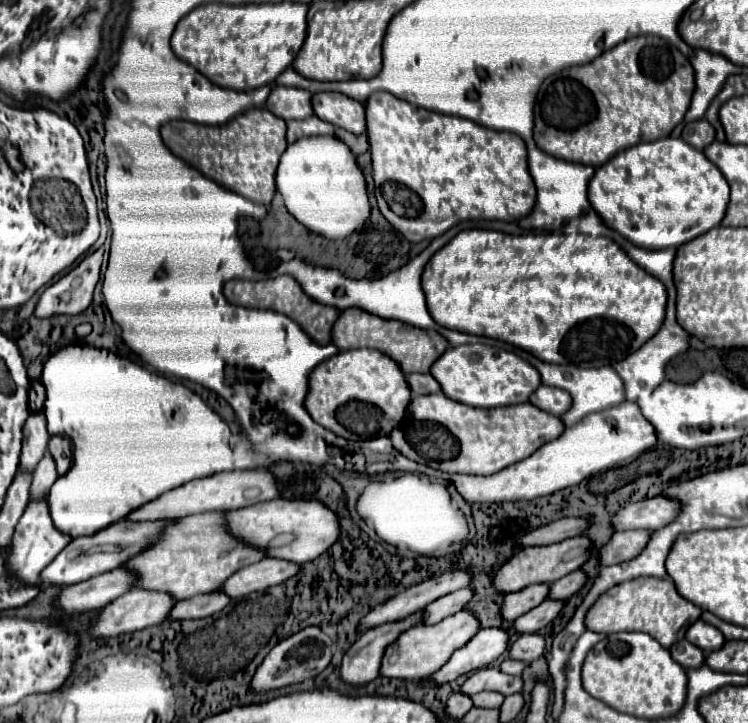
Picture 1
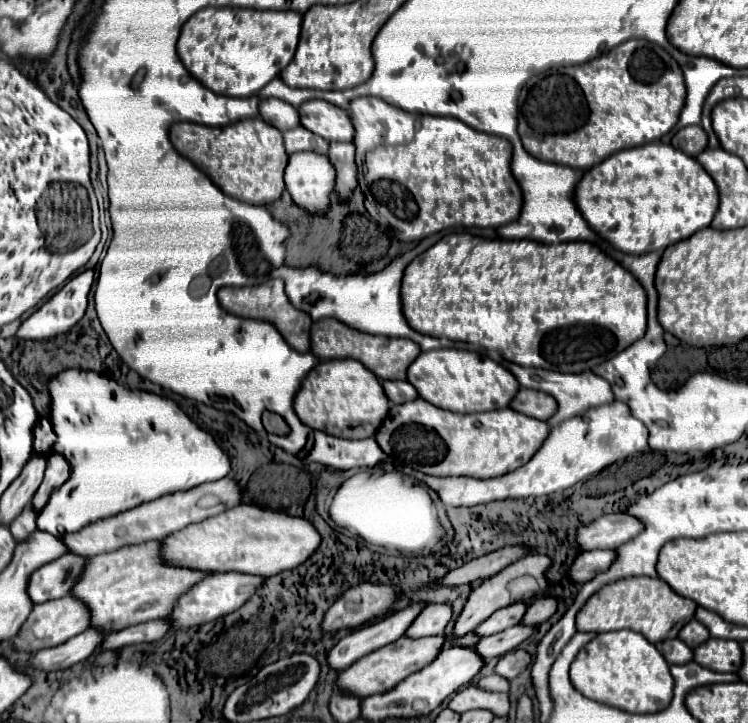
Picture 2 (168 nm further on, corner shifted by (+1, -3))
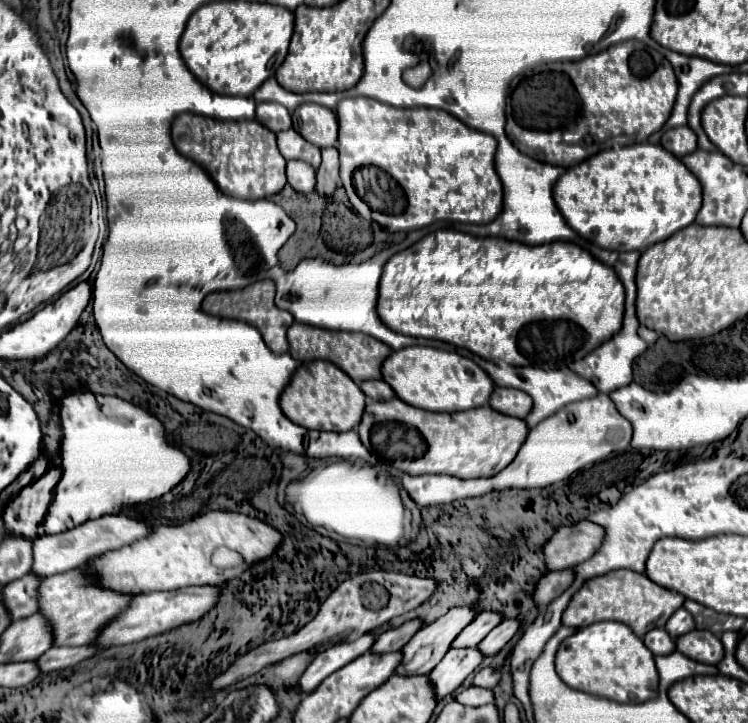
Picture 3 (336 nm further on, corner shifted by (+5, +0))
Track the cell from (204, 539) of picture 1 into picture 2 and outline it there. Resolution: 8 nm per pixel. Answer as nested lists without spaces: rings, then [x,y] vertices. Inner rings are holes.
[[[143,542],[141,546],[127,546],[125,550],[115,550],[113,554],[87,558],[81,576],[71,588],[71,596],[89,608],[89,626],[109,634],[115,630],[137,626],[141,622],[165,618],[165,614],[169,614],[169,610],[173,608],[173,602],[177,602],[177,598],[185,594],[189,586],[207,576],[193,570],[163,566],[159,550],[159,542]]]

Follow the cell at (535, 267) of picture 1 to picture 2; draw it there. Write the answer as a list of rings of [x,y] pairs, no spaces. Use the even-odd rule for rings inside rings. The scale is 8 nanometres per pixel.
[[[455,232],[455,258],[461,258],[461,260],[453,260],[453,234],[445,234],[437,244],[433,244],[429,250],[419,254],[405,268],[403,280],[401,280],[401,312],[407,324],[413,326],[415,332],[475,344],[475,346],[495,352],[503,360],[517,362],[519,366],[537,366],[537,368],[557,370],[557,372],[589,370],[605,362],[605,358],[613,358],[613,354],[619,354],[621,350],[625,350],[625,346],[633,344],[637,338],[641,338],[641,334],[645,334],[645,322],[647,322],[645,290],[641,290],[641,284],[637,282],[637,278],[633,278],[633,274],[629,274],[629,270],[625,270],[613,258],[603,254],[595,244],[589,244],[589,242],[539,244],[533,240],[485,240],[485,238],[465,234],[465,232]],[[467,268],[533,268],[533,270],[467,270]]]

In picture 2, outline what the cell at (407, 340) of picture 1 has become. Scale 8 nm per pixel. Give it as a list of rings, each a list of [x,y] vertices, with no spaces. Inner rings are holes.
[[[333,318],[313,322],[311,330],[309,330],[309,340],[311,340],[311,352],[319,360],[353,358],[353,360],[359,360],[367,370],[371,370],[379,380],[405,380],[407,366],[417,358],[417,354],[421,354],[421,348],[413,340],[365,334],[365,332],[353,330]]]

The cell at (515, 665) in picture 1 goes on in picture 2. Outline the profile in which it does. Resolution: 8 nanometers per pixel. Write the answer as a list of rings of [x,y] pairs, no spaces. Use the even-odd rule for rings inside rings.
[[[497,674],[477,680],[477,686],[487,692],[509,692],[509,682],[505,682],[505,678],[497,678]]]

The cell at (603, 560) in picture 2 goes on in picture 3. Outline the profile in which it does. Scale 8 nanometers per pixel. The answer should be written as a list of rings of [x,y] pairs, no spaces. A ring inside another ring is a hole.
[[[567,567],[565,571],[549,571],[545,573],[537,587],[535,587],[535,603],[537,607],[545,607],[549,605],[555,597],[559,597],[567,587],[569,583],[573,583],[573,569]]]

